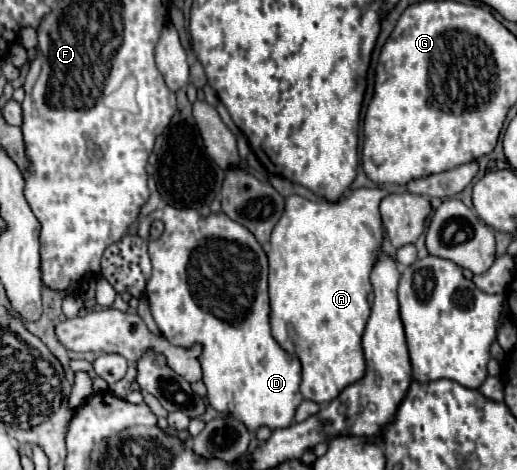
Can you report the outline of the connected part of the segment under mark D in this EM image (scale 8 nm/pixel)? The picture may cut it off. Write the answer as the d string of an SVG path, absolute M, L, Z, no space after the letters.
M166 204L164 208L154 210L152 214L144 216L140 220L140 224L138 224L138 236L148 238L148 228L150 228L150 222L154 222L154 220L162 220L164 222L162 236L148 244L148 252L150 252L150 260L152 260L152 276L146 282L146 298L150 302L150 312L152 312L152 316L156 320L156 326L160 328L160 332L170 342L174 342L174 346L188 348L192 344L202 344L202 354L200 354L198 360L200 360L202 370L204 370L204 384L208 388L208 402L210 402L212 408L216 408L218 412L220 410L232 412L234 418L238 418L238 420L246 422L246 426L250 426L250 432L254 432L260 426L268 426L270 430L290 426L292 420L294 420L294 412L296 412L298 404L304 400L300 390L298 390L298 384L300 384L300 378L302 378L302 366L300 366L298 358L294 354L286 352L284 348L280 348L280 344L272 336L272 330L270 330L270 302L268 302L268 258L266 258L266 252L262 250L260 242L254 238L254 234L250 234L250 230L246 230L246 226L230 220L222 212L202 216L194 208L174 208L170 204Z

